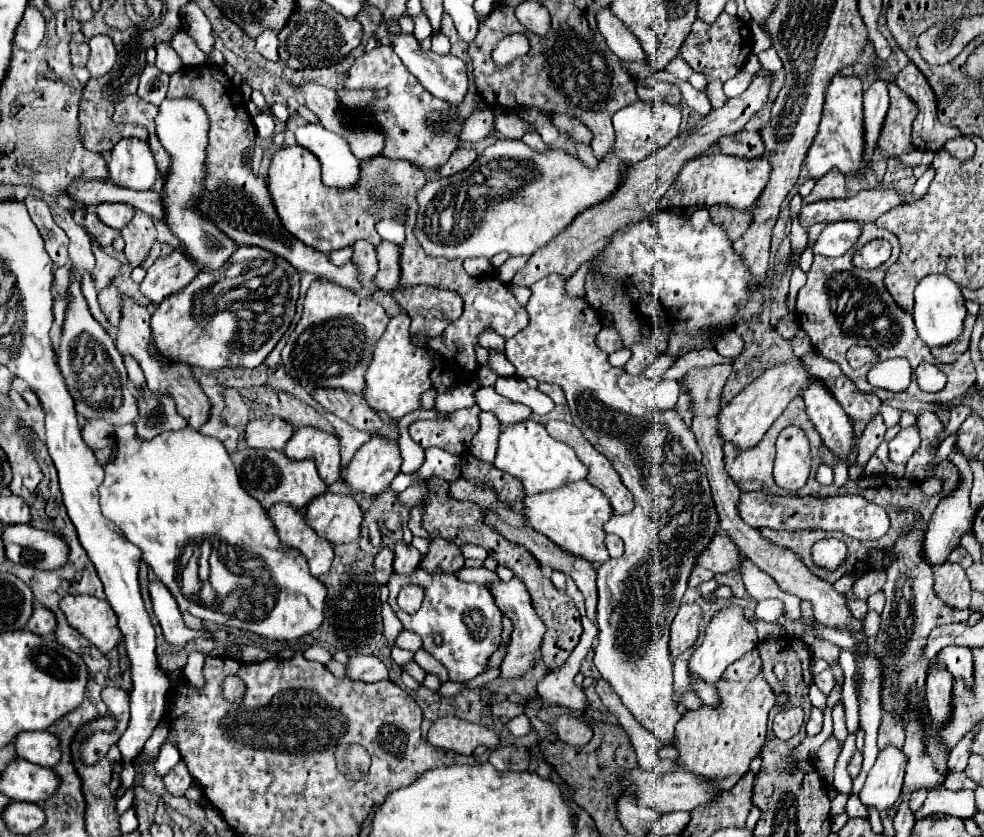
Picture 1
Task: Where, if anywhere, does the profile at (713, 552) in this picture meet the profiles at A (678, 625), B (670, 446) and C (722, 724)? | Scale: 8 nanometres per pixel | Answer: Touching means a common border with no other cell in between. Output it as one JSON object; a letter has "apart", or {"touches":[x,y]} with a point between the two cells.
{"A":"apart","B":{"touches":[707,547]},"C":"apart"}

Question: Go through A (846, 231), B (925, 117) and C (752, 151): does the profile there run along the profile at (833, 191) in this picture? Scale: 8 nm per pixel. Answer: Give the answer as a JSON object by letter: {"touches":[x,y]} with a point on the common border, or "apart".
{"A":"apart","B":"apart","C":"apart"}

